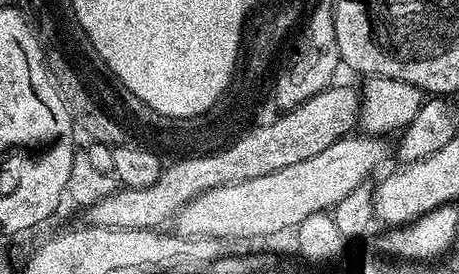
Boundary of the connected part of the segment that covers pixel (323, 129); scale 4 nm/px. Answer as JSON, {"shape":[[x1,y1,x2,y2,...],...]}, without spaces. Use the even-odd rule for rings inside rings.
{"shape":[[334,84,323,92,311,96,302,106,284,111,277,117,281,118,267,123,266,126,254,125,240,137,234,138,231,144,217,150,216,153,185,156,182,157,182,162,173,162,170,166,168,163,162,169,159,180,155,180,155,184,151,184,147,188,118,188,113,193,103,196,103,200,89,206,87,211,88,225,99,228,156,230,164,227,164,222,172,223,190,200,198,198,199,195,211,188,219,188,223,184,231,184,232,182,251,180,255,176,267,176,279,168,287,168,287,164,299,164,303,160,308,160,310,156,319,156,319,152,323,152,323,148,331,148,331,144,335,144,340,138,350,137,358,129,361,121,361,96,356,85,353,87]]}

